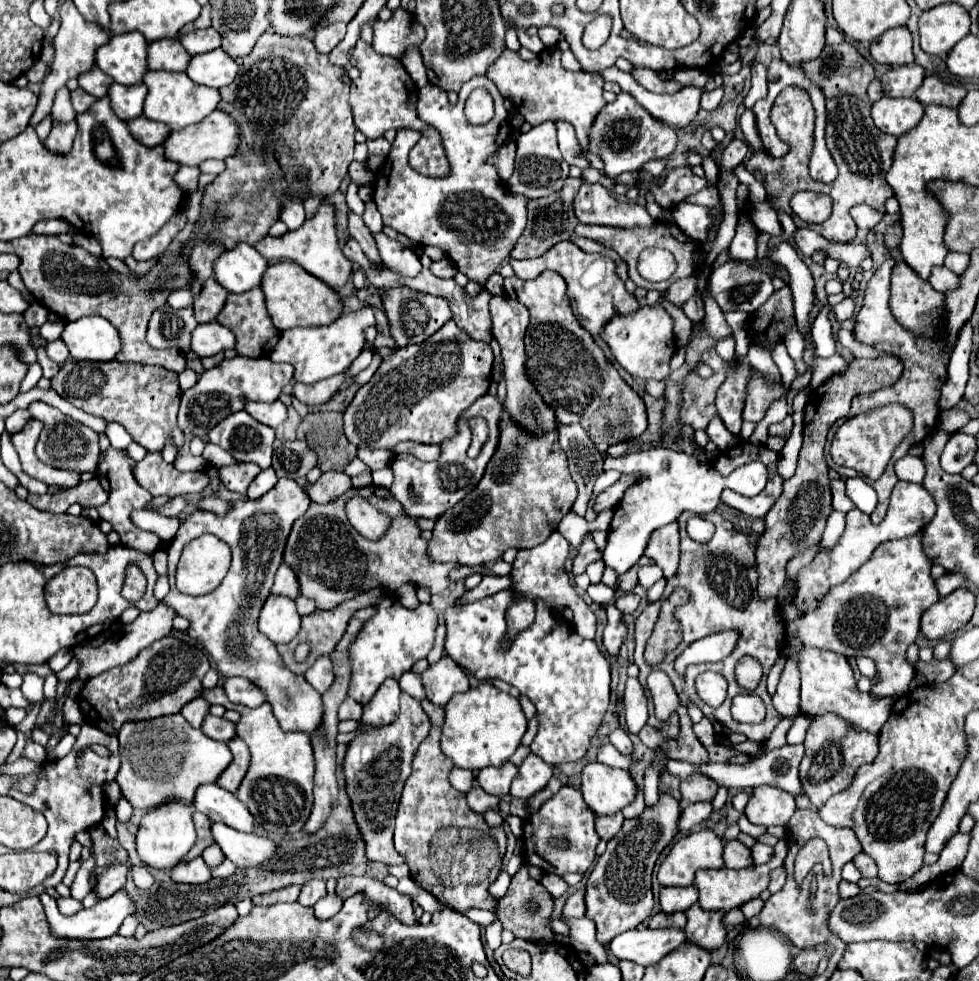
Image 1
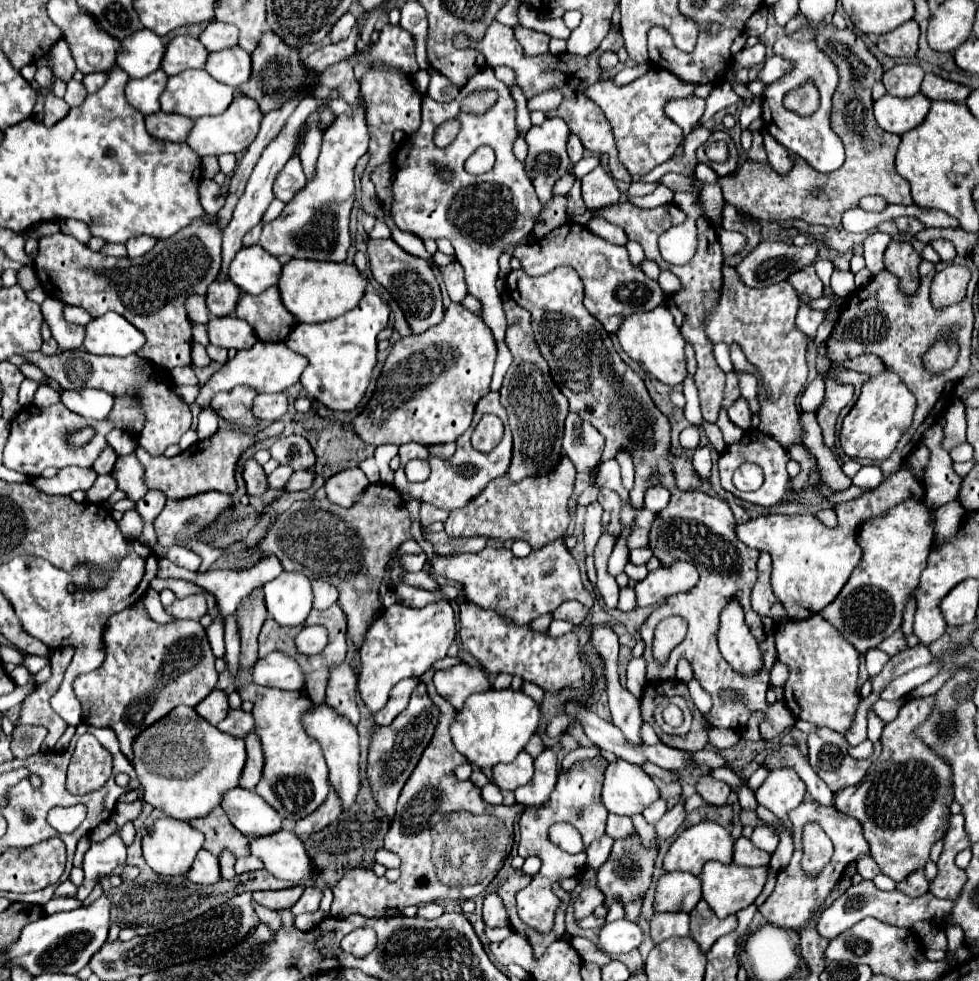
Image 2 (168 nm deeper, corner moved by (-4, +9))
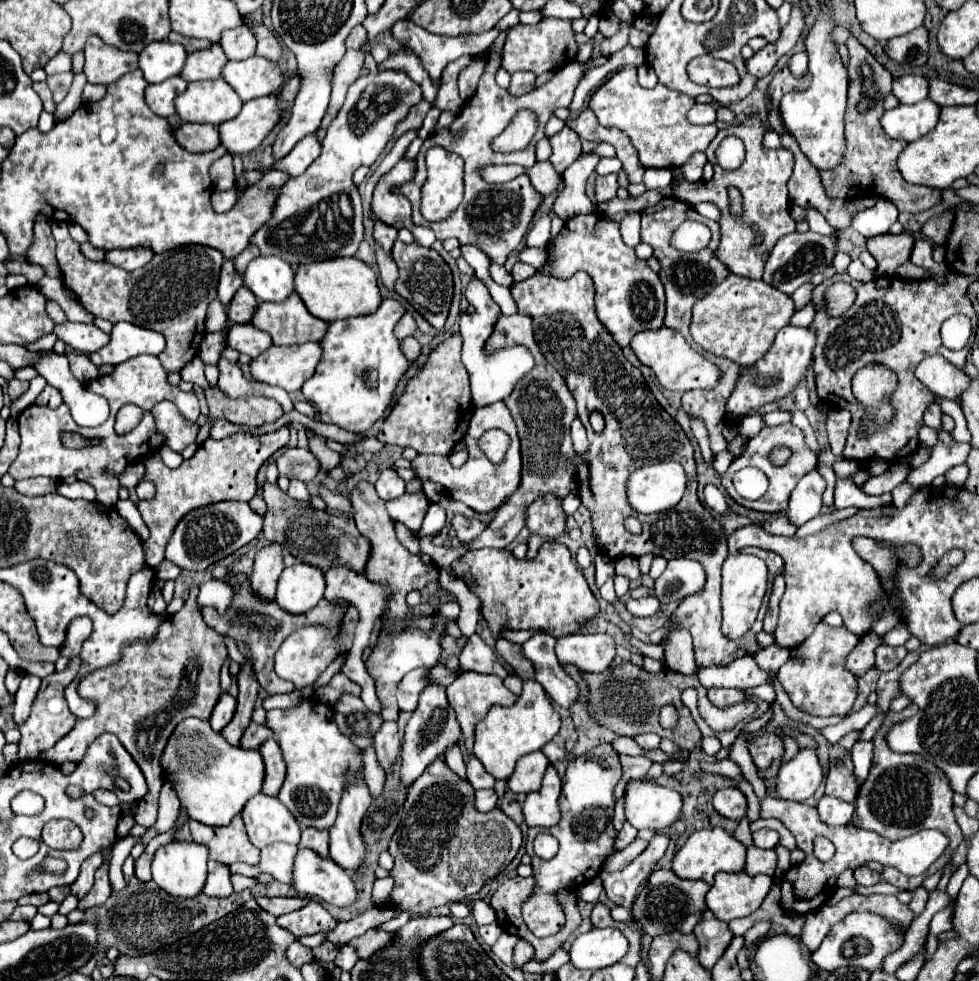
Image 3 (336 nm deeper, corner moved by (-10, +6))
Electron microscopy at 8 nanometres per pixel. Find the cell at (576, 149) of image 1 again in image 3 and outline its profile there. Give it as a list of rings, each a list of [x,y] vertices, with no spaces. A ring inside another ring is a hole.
[[[581,154],[561,176],[563,176],[563,192],[557,196],[553,206],[555,214],[561,220],[571,220],[581,214],[593,214],[597,208],[585,196],[585,182],[591,176],[599,162],[597,154]]]

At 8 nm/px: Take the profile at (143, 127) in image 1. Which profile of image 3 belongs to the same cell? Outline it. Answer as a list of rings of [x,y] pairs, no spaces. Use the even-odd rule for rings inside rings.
[[[179,124],[173,126],[175,140],[189,152],[207,152],[219,146],[219,132],[213,124]]]

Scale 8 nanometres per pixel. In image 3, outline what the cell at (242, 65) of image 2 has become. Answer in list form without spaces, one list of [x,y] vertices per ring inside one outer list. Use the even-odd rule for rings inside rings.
[[[251,56],[241,62],[229,60],[223,66],[221,76],[243,102],[275,94],[283,84],[283,74],[277,64],[261,56]]]

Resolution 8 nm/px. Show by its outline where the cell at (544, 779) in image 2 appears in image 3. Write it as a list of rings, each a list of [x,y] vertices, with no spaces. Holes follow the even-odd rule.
[[[549,764],[543,786],[537,792],[529,792],[523,804],[523,816],[527,826],[553,826],[559,822],[557,798],[561,794],[561,778],[553,764]]]

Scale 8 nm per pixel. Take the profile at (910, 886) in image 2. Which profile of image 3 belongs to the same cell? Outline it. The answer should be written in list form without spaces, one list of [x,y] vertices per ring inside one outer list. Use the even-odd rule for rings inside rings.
[[[919,886],[917,890],[913,890],[913,898],[911,898],[911,902],[909,902],[909,908],[911,908],[915,914],[921,914],[923,908],[925,908],[925,904],[927,904],[927,898],[929,898],[929,892],[927,892],[923,886]]]

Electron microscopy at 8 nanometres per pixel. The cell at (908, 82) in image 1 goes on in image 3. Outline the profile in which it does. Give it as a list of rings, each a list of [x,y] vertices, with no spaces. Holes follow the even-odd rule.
[[[905,74],[893,80],[893,94],[899,98],[901,104],[915,104],[927,98],[929,84],[927,78],[917,74]]]

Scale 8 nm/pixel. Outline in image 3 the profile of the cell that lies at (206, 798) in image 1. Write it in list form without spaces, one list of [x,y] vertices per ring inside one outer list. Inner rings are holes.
[[[257,794],[241,810],[249,840],[257,848],[273,842],[299,844],[299,824],[275,796]]]

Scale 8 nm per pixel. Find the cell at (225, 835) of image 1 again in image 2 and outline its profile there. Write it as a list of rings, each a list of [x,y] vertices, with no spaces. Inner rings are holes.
[[[279,831],[269,837],[251,839],[251,855],[261,857],[265,869],[283,881],[293,881],[295,885],[315,881],[319,869],[303,847],[303,841],[291,831]]]

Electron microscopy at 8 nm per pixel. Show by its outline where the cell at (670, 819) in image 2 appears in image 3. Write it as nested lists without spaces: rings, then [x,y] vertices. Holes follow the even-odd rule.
[[[655,834],[653,840],[649,842],[649,846],[643,850],[643,854],[639,854],[623,870],[617,870],[617,872],[601,870],[599,878],[603,880],[607,898],[617,906],[631,908],[631,902],[635,900],[639,884],[645,880],[645,876],[649,874],[653,864],[665,854],[667,844],[669,844],[667,834]]]

